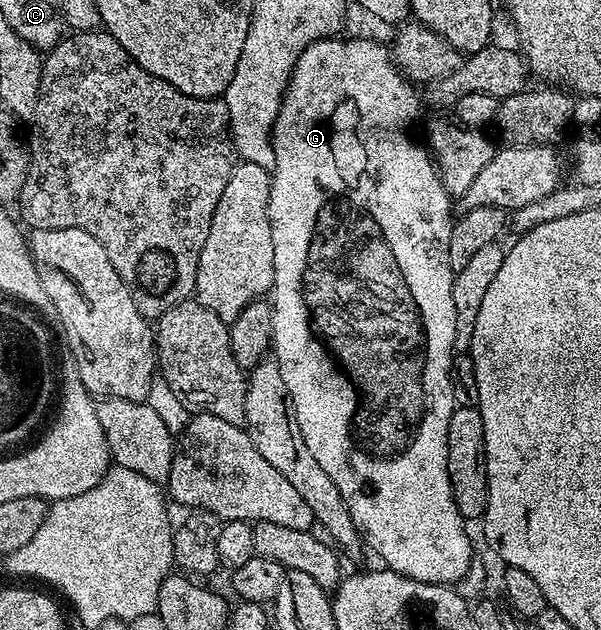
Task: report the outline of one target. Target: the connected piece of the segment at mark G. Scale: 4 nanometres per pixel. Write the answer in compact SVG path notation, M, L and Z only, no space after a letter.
M329 37L329 38L327 38L327 39L319 39L319 40L318 40L318 41L314 41L314 42L313 42L313 43L311 43L311 44L310 44L310 45L309 45L309 46L308 46L308 47L307 47L307 48L306 48L306 50L304 50L304 51L303 51L303 52L302 52L302 54L300 54L300 56L299 56L299 57L298 57L298 58L296 58L296 64L295 64L295 65L294 65L294 69L293 69L293 70L292 70L292 76L291 76L291 77L290 77L290 81L289 81L289 82L288 82L288 89L287 89L287 91L285 91L285 92L284 92L284 100L283 100L283 101L282 101L282 105L281 105L281 106L280 106L280 108L279 108L279 109L278 109L278 117L277 117L277 118L276 118L276 120L275 120L275 121L274 121L274 125L273 125L273 126L272 126L272 148L273 148L273 149L274 149L274 153L275 153L275 154L276 154L276 165L275 165L275 167L273 167L273 168L271 168L271 171L270 171L270 174L271 174L271 176L272 176L272 188L271 188L271 189L270 189L270 201L269 201L269 202L268 202L268 216L269 216L269 217L270 217L270 221L271 221L271 222L272 222L272 236L273 236L273 237L274 237L274 281L273 281L273 282L272 282L272 290L271 290L271 292L270 292L270 302L271 302L271 305L272 305L272 345L271 345L271 350L272 350L272 351L273 351L273 352L274 352L274 358L275 358L275 360L276 360L276 364L278 364L278 365L279 365L279 367L280 367L280 368L281 368L281 369L282 369L282 377L283 377L283 378L284 378L284 379L285 379L285 381L286 381L286 389L290 389L290 397L291 397L291 398L292 398L292 400L293 400L293 401L294 401L294 413L295 413L295 414L296 414L296 416L297 416L297 417L298 417L298 429L302 429L302 441L306 441L306 449L310 449L310 454L311 454L311 455L313 455L313 457L314 457L314 461L318 461L318 465L322 465L322 470L323 470L323 471L325 471L325 472L326 472L326 477L330 477L330 481L334 481L334 485L338 485L338 493L342 493L342 501L346 501L346 509L350 509L350 517L351 517L351 518L352 518L352 520L353 520L353 521L354 521L354 525L355 525L355 526L356 526L356 527L357 527L357 528L358 528L358 530L359 530L359 531L360 531L360 533L361 533L361 536L362 536L362 539L363 539L363 542L364 542L364 543L365 543L365 544L366 544L366 547L367 547L367 550L368 550L368 547L369 547L369 549L370 549L370 550L372 550L372 551L373 551L373 553L374 553L374 554L376 554L376 555L377 555L377 557L378 557L378 558L380 558L380 559L381 559L381 561L382 561L382 562L380 562L380 563L381 563L381 564L383 564L383 566L384 566L384 567L385 567L385 568L387 568L387 569L389 569L389 570L390 570L390 571L396 571L396 572L397 572L397 573L399 573L399 574L402 574L402 575L404 575L404 576L406 576L406 577L407 577L407 578L412 578L412 579L413 579L413 580L414 580L414 581L420 581L420 582L426 582L426 583L437 583L437 584L447 584L447 585L456 585L456 584L458 584L458 583L459 583L459 582L460 582L460 579L461 579L461 578L462 578L462 577L463 577L463 575L464 575L464 574L466 574L466 573L467 573L467 569L468 569L468 566L469 566L469 564L470 564L470 563L471 563L471 561L472 561L472 559L473 559L473 558L474 558L474 552L472 552L472 543L471 543L471 541L470 541L470 540L468 540L468 531L467 531L467 529L466 529L466 528L464 528L464 526L466 526L466 520L465 520L465 519L464 519L464 518L463 518L463 516L461 516L461 515L460 515L460 513L459 513L459 511L458 511L458 507L457 507L457 505L455 505L455 501L454 501L454 497L453 497L453 496L452 496L452 487L451 487L451 481L450 481L450 477L449 477L449 476L448 476L448 475L447 475L447 427L448 427L448 426L449 426L449 425L450 425L450 417L451 417L451 415L452 415L452 411L453 411L453 410L455 410L455 409L456 409L456 408L457 408L457 405L456 405L456 402L455 402L455 401L454 401L454 393L453 393L453 392L452 392L452 356L453 356L453 354L454 354L454 333L455 333L455 332L456 332L456 318L455 318L455 317L454 317L454 293L453 293L453 292L452 292L452 276L453 276L453 274L454 274L454 272L453 272L453 270L452 270L452 267L451 267L451 265L450 265L450 264L448 264L448 262L449 262L449 261L450 261L450 233L451 233L451 232L452 232L452 225L453 225L453 222L454 222L454 214L453 214L453 215L452 215L452 203L453 203L453 200L452 200L452 199L451 199L451 198L450 198L450 196L449 196L449 194L448 194L448 191L447 191L447 190L446 190L446 188L445 188L445 187L444 187L444 186L443 186L443 185L442 185L442 181L441 181L441 180L440 180L440 172L439 172L439 171L437 171L437 169L436 169L436 164L435 164L435 163L433 163L433 162L432 162L432 156L431 156L431 154L430 154L430 152L429 152L429 150L428 150L428 148L427 148L427 146L425 146L425 144L424 144L424 143L423 143L423 142L420 142L420 143L415 143L415 141L414 141L414 140L412 140L412 139L411 139L411 137L410 137L410 136L408 136L408 131L407 131L407 127L408 127L408 126L410 126L410 125L411 125L411 123L412 123L412 122L414 122L414 121L415 121L415 119L416 119L416 118L418 118L418 117L419 117L419 115L420 115L420 99L421 99L421 103L422 103L422 95L421 95L421 92L420 92L420 95L419 95L419 93L418 93L418 92L416 92L416 91L419 91L419 90L417 90L417 88L416 88L416 87L415 87L415 86L414 86L414 84L413 84L413 82L412 82L412 80L410 80L410 79L408 79L408 78L407 78L407 77L406 77L406 76L405 76L405 75L402 75L402 74L400 74L400 70L399 70L399 69L397 69L397 67L396 67L396 64L395 64L395 63L393 63L393 62L392 62L392 60L391 60L391 58L390 58L390 51L389 51L389 48L388 48L388 47L387 47L387 46L385 46L385 44L384 44L384 47L383 47L383 45L382 45L382 44L380 44L380 43L375 43L375 41L374 41L374 40L372 40L372 39L340 39L340 38L341 38L341 37Z

